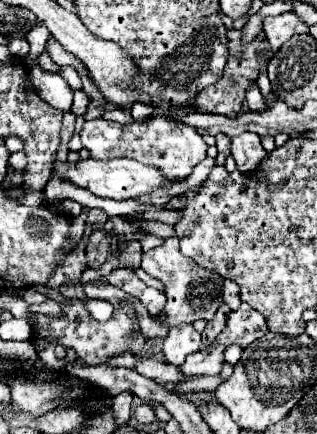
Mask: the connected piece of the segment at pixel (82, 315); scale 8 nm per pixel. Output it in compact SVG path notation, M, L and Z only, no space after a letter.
M71 300L69 304L61 304L65 316L63 318L49 318L49 316L41 316L39 314L39 324L41 328L35 330L35 336L43 338L43 342L55 342L67 348L73 348L77 352L77 358L83 364L101 364L101 362L109 362L109 358L113 354L123 352L125 348L131 348L133 354L139 354L143 350L145 338L137 328L135 338L131 338L131 318L137 318L135 308L127 301L121 301L119 308L113 312L113 316L107 322L97 322L95 318L91 318L91 314L87 312L87 308L83 306L81 300Z

